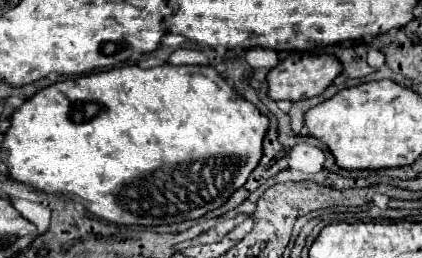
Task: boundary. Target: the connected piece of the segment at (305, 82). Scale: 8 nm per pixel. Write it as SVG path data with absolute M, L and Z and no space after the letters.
M290 53L284 61L280 61L276 67L272 67L266 75L268 85L268 97L274 101L302 101L314 95L320 95L330 81L340 75L340 61L332 55L308 55L308 53Z

